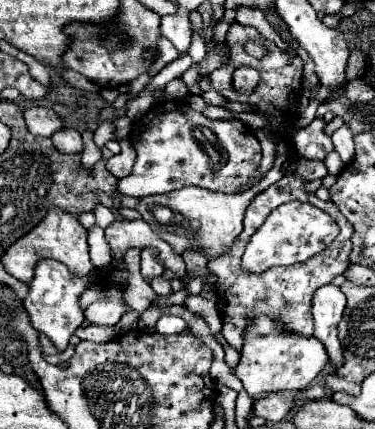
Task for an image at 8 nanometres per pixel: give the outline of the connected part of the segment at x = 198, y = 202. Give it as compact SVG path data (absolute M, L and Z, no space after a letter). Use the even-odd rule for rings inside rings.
M285 141L275 143L275 155L277 157L274 160L274 167L265 174L263 181L255 185L253 189L247 189L247 191L235 193L235 195L223 195L223 193L213 193L213 191L199 189L199 187L187 187L187 189L171 191L167 195L147 195L145 199L139 199L137 211L141 213L141 217L151 225L151 229L157 235L163 235L163 239L173 245L175 253L181 255L187 249L197 249L197 251L201 249L207 255L207 259L211 259L213 255L217 257L223 251L227 251L227 247L233 243L233 239L241 233L243 215L245 215L245 209L247 209L247 205L250 205L251 199L283 177L281 169L287 160L287 151L289 151L289 145ZM153 205L169 207L175 215L175 221L173 223L155 221L151 217L151 211L149 211Z

